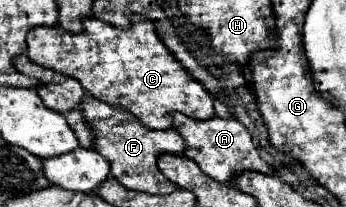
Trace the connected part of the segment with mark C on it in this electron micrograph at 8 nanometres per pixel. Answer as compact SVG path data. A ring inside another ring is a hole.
M134 16L130 30L86 18L82 34L62 32L58 26L40 26L28 34L26 42L30 60L76 78L94 98L130 110L146 128L170 130L172 112L182 112L198 120L214 116L214 98L210 92L174 60L172 52L158 38L154 24L146 18Z

